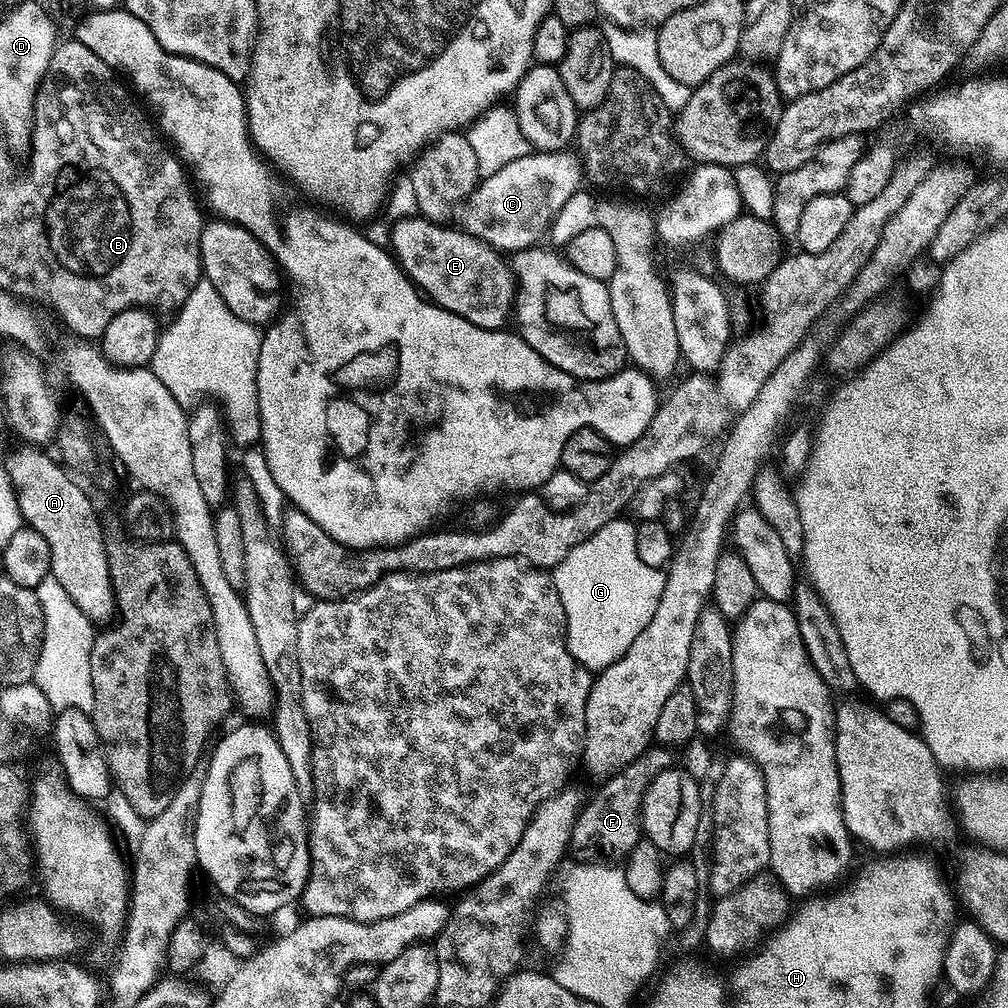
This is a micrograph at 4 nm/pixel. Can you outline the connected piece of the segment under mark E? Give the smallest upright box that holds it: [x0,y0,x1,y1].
[391,214,518,330]

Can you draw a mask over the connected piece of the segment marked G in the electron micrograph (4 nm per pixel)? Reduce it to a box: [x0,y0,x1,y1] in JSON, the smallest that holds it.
[551,519,665,664]

